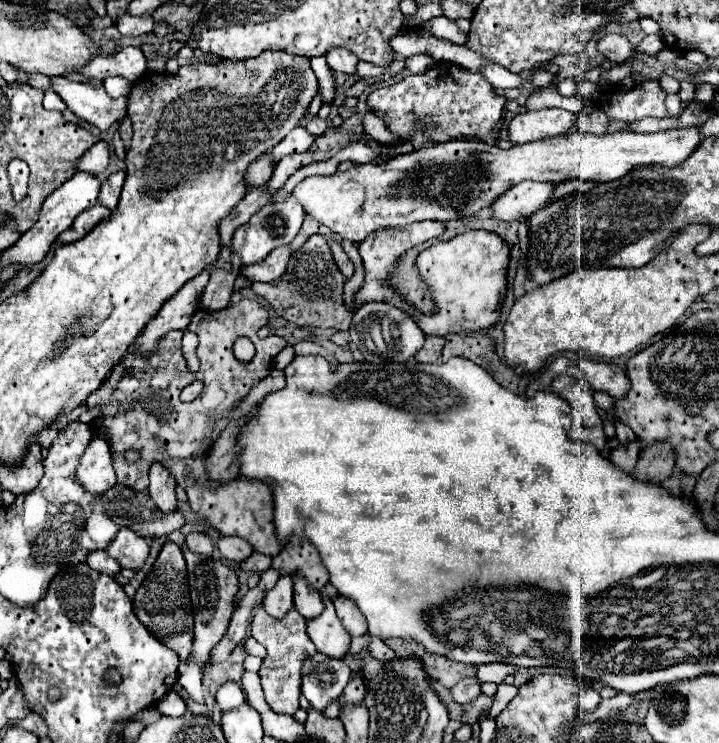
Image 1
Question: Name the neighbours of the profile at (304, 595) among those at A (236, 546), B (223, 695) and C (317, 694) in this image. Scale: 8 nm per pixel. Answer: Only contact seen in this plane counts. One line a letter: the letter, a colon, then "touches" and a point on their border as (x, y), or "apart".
A: apart
B: apart
C: apart

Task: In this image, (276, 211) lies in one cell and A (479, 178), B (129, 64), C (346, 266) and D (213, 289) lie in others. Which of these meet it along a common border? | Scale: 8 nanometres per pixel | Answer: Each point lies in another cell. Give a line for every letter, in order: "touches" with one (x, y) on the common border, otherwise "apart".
A: touches (299, 202)
B: apart
C: apart
D: touches (240, 256)

